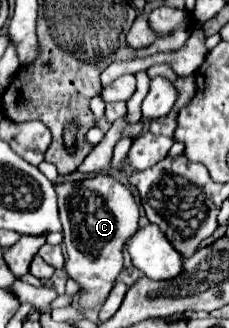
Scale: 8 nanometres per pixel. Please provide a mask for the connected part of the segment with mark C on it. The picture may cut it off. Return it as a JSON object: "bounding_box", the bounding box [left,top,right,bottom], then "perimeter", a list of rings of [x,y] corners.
{"bounding_box":[55,174,139,310],"perimeter":[[[97,174],[79,182],[61,182],[55,184],[55,192],[59,198],[59,216],[67,246],[65,270],[83,288],[81,306],[85,310],[95,308],[107,298],[123,268],[123,246],[137,230],[139,208],[131,190],[111,174]]]}

